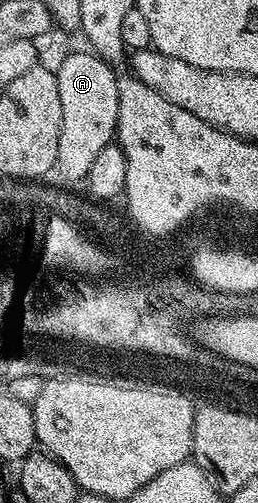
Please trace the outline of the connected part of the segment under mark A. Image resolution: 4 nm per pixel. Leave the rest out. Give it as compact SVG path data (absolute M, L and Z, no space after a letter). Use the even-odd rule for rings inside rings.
M84 50L85 52L73 52L70 56L65 56L61 60L61 65L56 65L57 81L59 82L59 106L63 106L63 118L61 119L61 129L59 130L59 154L57 155L57 166L60 173L64 173L65 182L84 181L87 170L91 170L91 162L95 162L95 158L99 155L99 150L106 148L108 144L114 143L117 135L117 115L119 114L119 90L117 89L118 73L114 71L110 65L106 64L100 56L92 51Z

